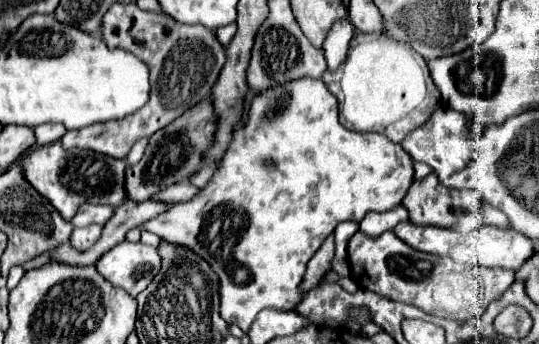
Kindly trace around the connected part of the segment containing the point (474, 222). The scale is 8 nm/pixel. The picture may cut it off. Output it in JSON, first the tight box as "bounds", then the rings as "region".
{"bounds":[402,174,482,232],"region":[[[428,174],[422,180],[414,180],[408,188],[408,194],[402,202],[408,212],[410,220],[420,226],[440,226],[450,230],[466,232],[468,228],[478,228],[482,224],[482,198],[474,190],[452,190],[440,186],[438,178],[434,174]]]}

